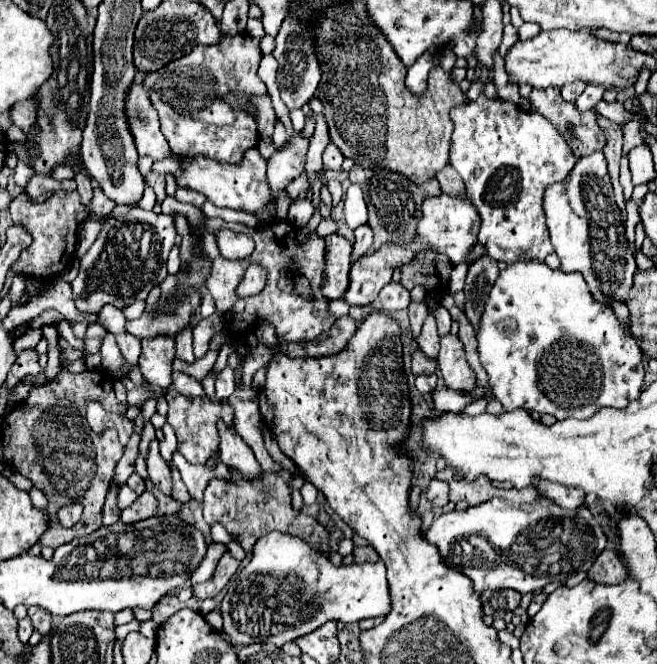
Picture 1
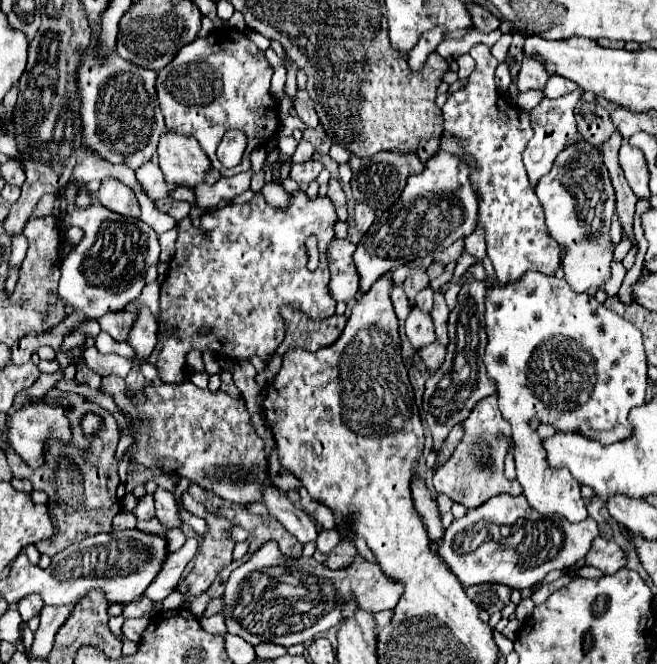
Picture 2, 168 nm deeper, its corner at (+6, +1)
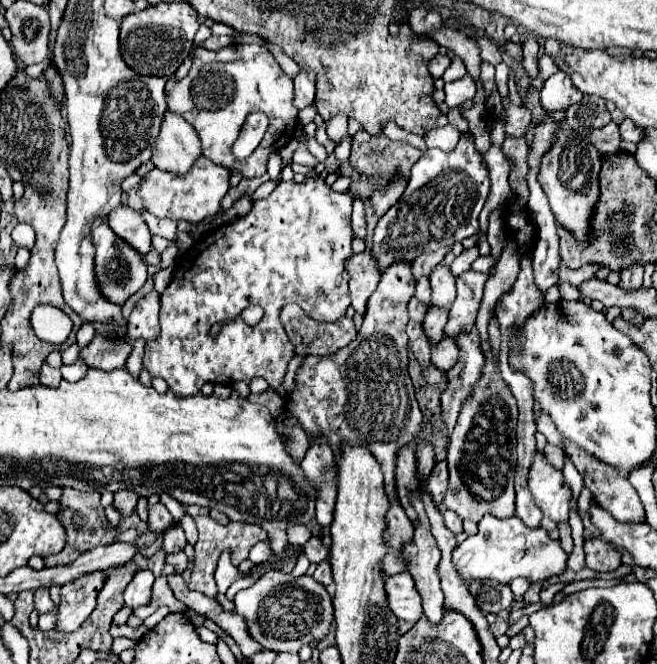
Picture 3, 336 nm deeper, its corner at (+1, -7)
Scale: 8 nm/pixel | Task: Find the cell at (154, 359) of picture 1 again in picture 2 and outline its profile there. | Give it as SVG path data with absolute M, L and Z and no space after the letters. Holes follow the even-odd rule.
M146 307L138 309L136 325L132 325L132 331L128 335L128 345L136 351L136 361L146 361L150 357L156 345L156 333L158 323L154 315Z

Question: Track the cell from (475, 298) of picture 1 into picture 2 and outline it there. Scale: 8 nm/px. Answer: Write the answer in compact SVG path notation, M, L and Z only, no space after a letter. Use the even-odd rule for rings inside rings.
M468 277L462 283L462 289L458 293L458 301L456 307L450 311L450 321L448 321L448 337L450 337L450 345L448 345L448 353L446 359L442 363L442 367L430 375L430 379L426 381L426 391L424 391L424 399L422 399L422 411L424 411L424 419L432 431L434 437L434 451L440 449L444 437L448 435L448 431L464 421L472 407L488 397L496 393L496 385L492 385L492 381L488 381L486 373L484 373L484 345L486 341L486 329L484 329L484 295L486 295L486 281Z

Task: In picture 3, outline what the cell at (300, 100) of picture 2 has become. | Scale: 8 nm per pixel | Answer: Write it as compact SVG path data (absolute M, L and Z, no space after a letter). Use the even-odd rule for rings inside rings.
M299 67L295 81L295 105L297 109L303 109L315 101L315 73L313 69Z

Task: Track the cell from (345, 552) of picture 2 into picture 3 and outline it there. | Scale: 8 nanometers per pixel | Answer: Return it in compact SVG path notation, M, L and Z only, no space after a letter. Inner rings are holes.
M323 561L323 563L317 565L317 569L315 569L315 573L313 573L313 579L319 581L321 585L325 585L325 587L329 587L329 585L333 583L333 579L331 579L331 569L329 569L329 561Z

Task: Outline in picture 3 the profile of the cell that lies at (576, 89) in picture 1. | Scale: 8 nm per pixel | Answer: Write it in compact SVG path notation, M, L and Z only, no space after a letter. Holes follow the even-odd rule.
M557 71L555 75L551 75L543 83L539 95L541 95L541 105L545 111L553 111L553 109L565 111L567 107L583 99L583 93L571 83L567 73L563 71Z

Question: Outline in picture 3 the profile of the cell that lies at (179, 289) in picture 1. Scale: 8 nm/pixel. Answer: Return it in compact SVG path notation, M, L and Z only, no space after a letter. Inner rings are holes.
M95 335L93 341L79 351L79 359L87 367L113 371L125 367L129 351L131 351L129 341L109 341L109 337L105 335Z

